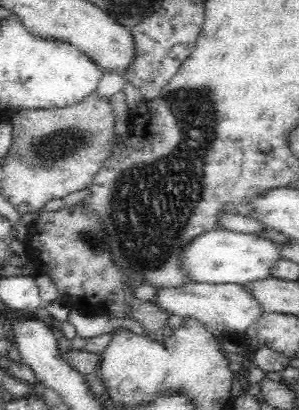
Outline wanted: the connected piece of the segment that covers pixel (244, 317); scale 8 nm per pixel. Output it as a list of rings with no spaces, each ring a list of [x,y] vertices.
[[[185,282],[181,287],[155,287],[155,298],[151,301],[155,307],[167,314],[181,317],[195,317],[199,323],[218,328],[223,334],[243,336],[244,330],[255,322],[263,312],[252,292],[238,284],[207,284]]]

